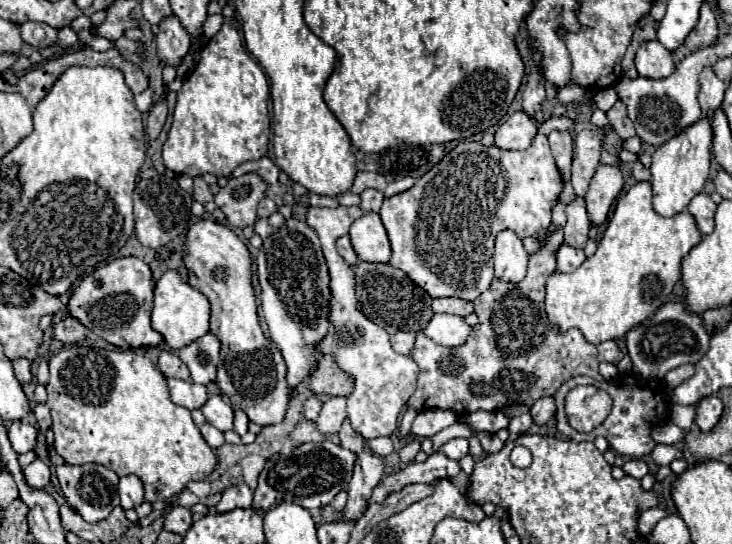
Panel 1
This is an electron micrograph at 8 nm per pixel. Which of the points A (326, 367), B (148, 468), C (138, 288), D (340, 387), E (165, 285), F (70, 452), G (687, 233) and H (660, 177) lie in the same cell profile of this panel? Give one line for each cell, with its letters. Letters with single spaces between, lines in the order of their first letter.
A D
B F
C
E
G
H

